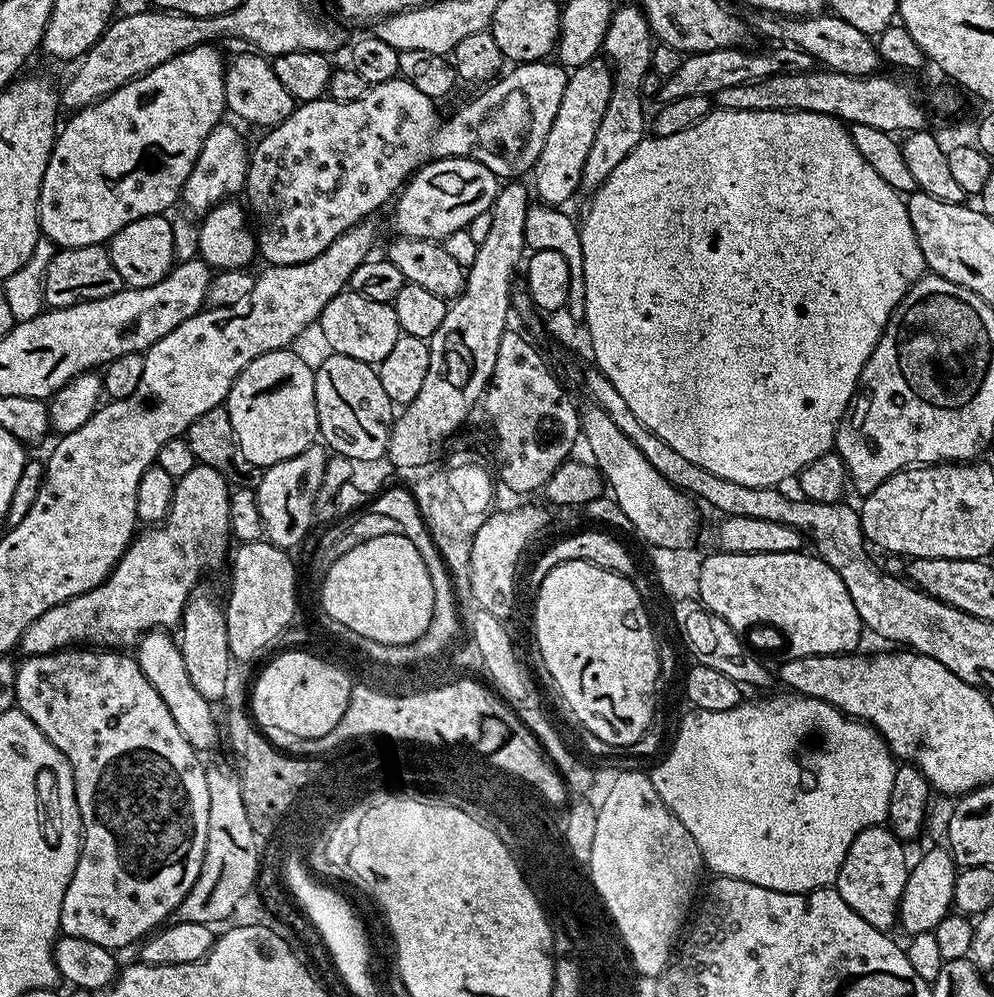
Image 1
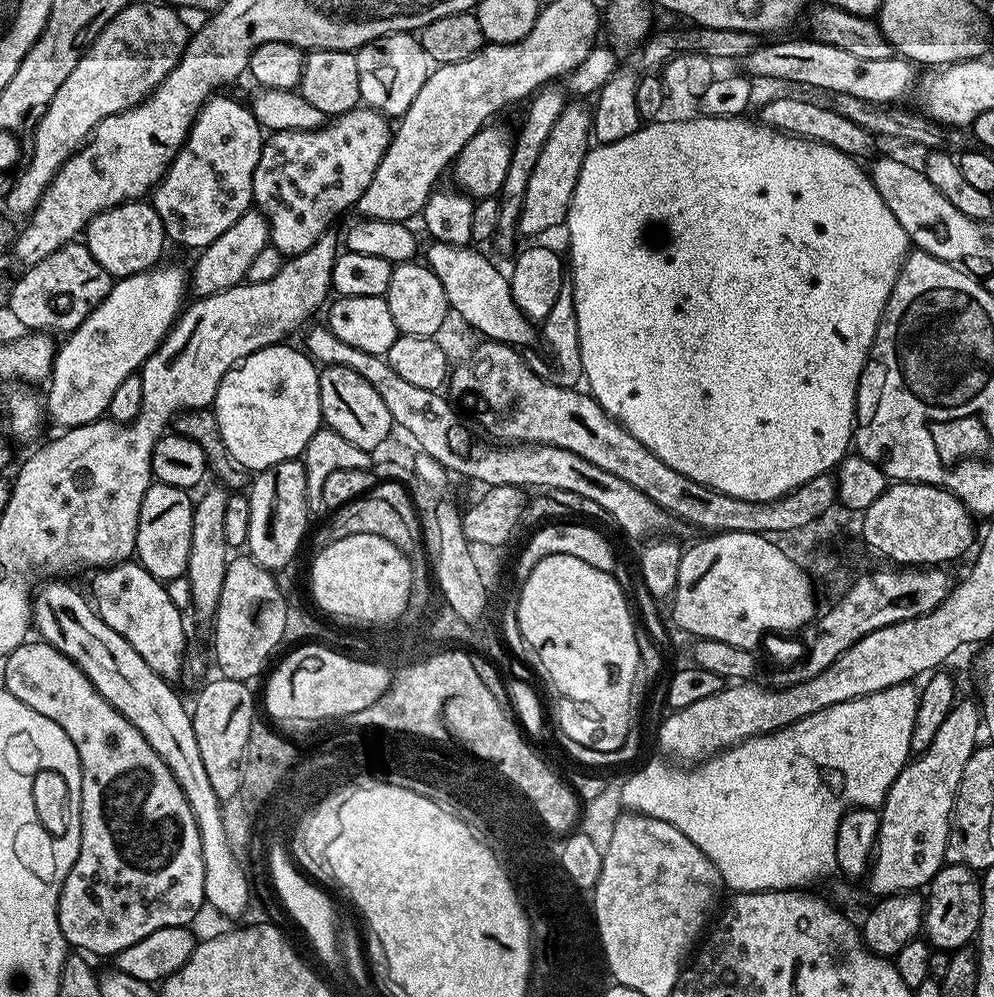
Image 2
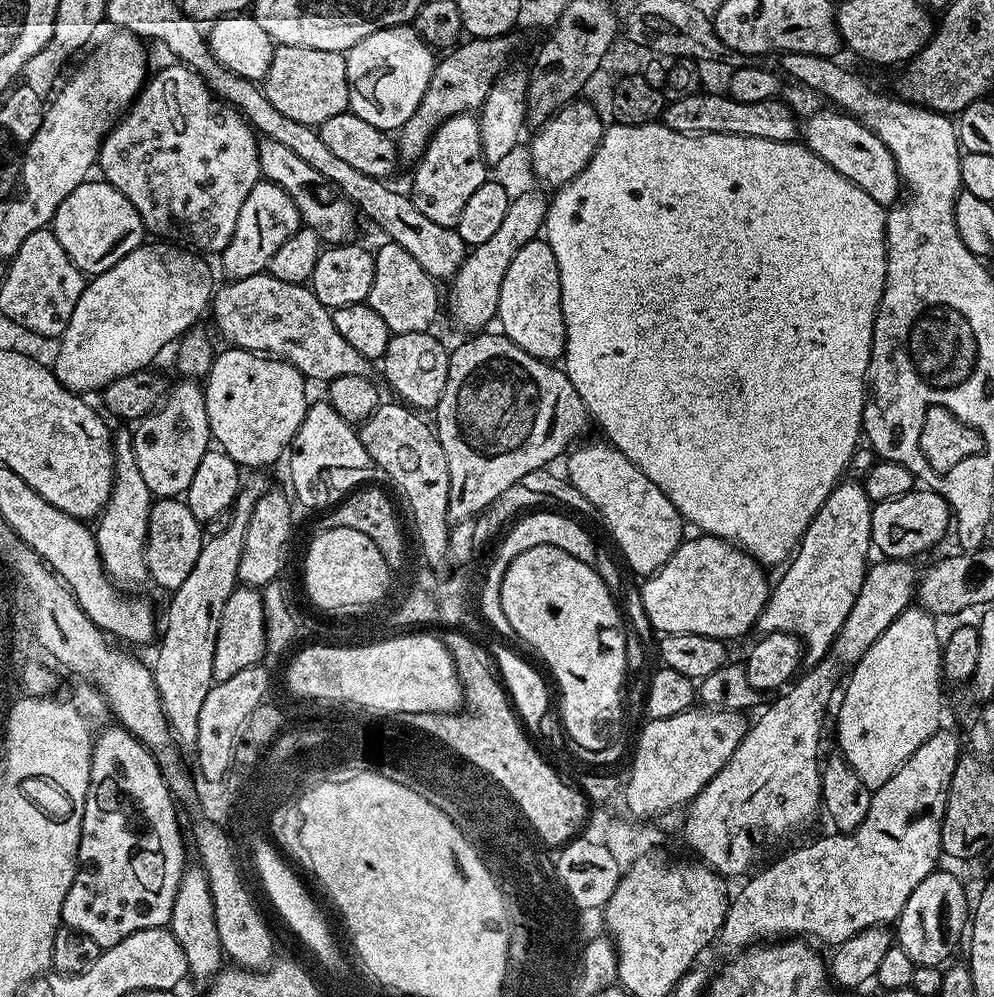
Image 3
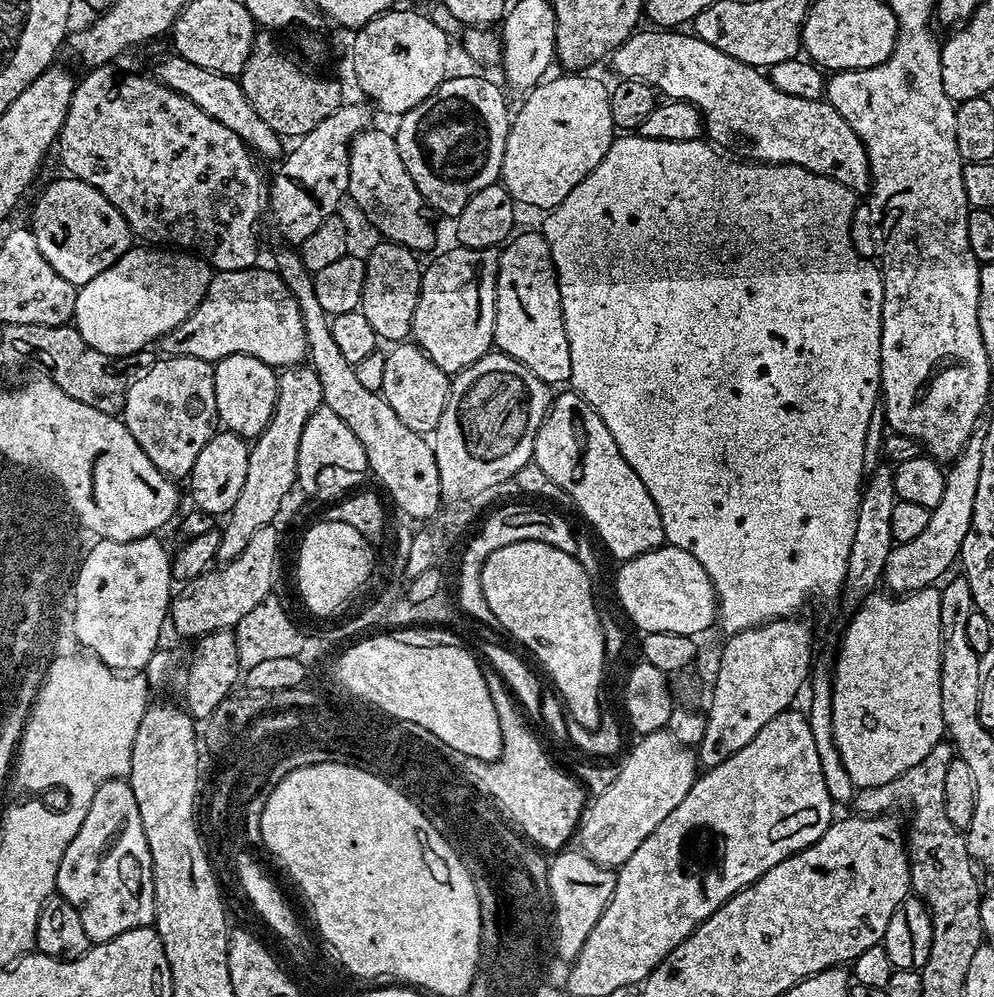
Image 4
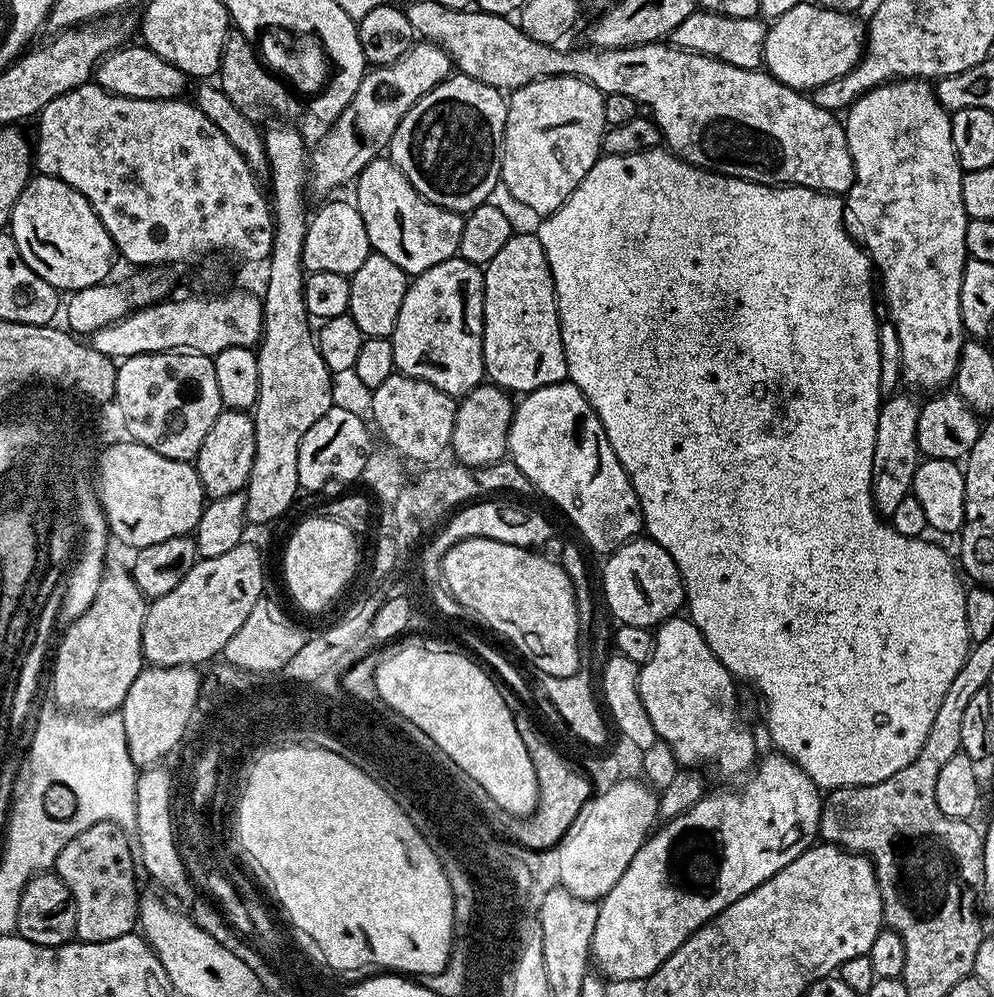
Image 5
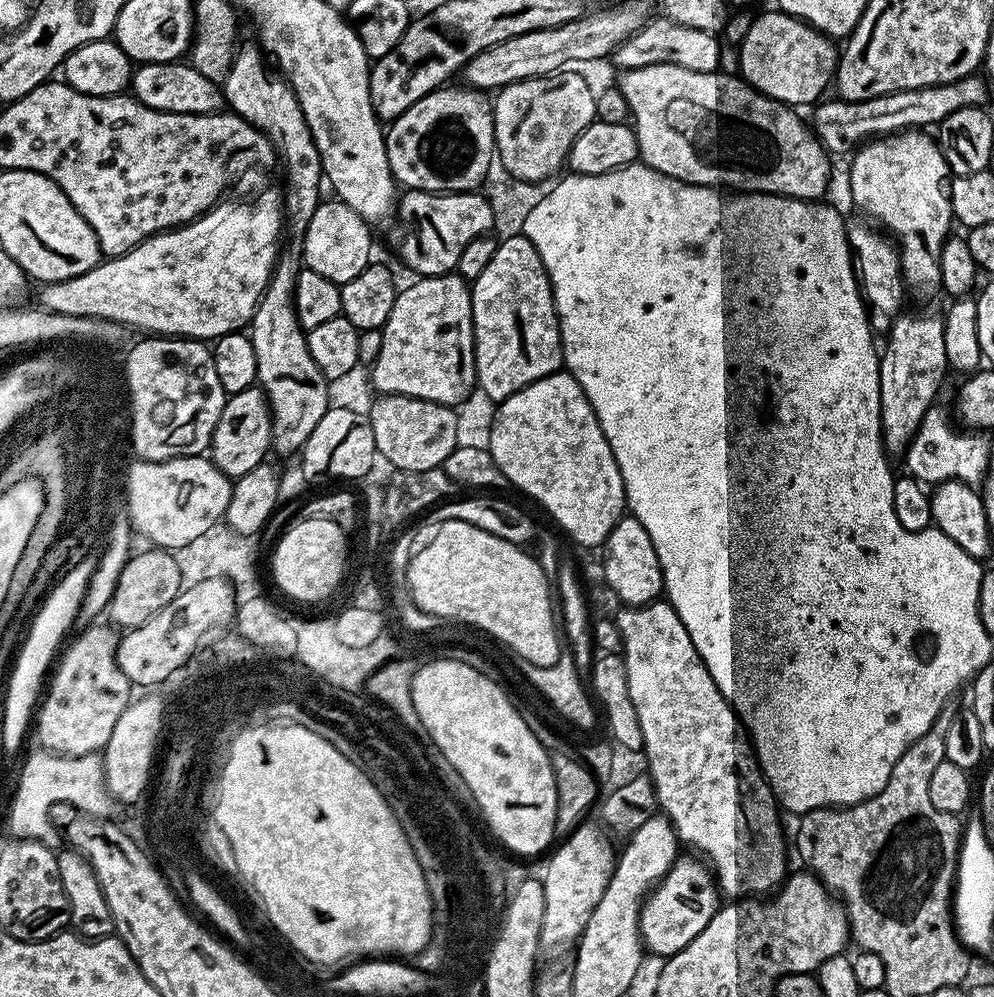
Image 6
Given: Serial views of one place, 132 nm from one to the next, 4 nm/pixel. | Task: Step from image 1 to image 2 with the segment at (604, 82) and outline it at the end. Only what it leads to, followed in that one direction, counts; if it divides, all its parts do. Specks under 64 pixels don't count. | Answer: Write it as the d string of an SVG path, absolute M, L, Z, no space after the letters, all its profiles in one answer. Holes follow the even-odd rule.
M565 103L562 114L558 114L558 122L554 122L550 136L542 146L542 154L538 154L538 162L530 173L530 182L526 182L526 198L522 202L518 225L521 237L540 236L559 224L561 227L567 221L574 186L578 182L578 174L582 170L582 162L589 147L590 120L586 115L586 108L584 112L580 104Z

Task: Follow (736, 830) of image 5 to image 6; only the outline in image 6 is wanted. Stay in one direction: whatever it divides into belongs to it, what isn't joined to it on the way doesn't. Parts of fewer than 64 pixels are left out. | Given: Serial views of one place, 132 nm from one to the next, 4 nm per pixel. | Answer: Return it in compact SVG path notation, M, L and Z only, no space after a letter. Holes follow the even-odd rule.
M692 854L677 855L670 870L640 906L640 939L643 947L654 955L672 956L694 942L702 930L706 930L706 922L714 918L721 904L722 896L709 865Z

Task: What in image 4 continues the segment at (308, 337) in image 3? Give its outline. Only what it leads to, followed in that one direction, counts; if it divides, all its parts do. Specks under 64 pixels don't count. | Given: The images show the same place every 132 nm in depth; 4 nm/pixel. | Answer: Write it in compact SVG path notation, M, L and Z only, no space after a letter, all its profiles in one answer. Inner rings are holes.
M260 267L216 272L204 300L189 314L186 322L174 326L174 330L160 337L158 348L161 348L161 353L164 356L202 358L209 362L215 362L234 354L246 354L266 362L271 368L277 370L303 365L308 355L308 339L302 322L302 314L298 310L298 302L294 294L290 294L286 282L282 282L277 272L271 267Z

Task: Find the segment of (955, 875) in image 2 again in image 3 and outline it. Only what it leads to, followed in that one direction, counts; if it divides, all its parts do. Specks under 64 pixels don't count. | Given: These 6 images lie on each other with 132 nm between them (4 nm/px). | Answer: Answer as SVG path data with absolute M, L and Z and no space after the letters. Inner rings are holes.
M937 870L922 878L906 898L906 906L902 906L900 919L894 924L894 936L899 948L910 954L913 964L940 968L953 959L952 951L969 924L970 896L968 900L963 882L952 872Z

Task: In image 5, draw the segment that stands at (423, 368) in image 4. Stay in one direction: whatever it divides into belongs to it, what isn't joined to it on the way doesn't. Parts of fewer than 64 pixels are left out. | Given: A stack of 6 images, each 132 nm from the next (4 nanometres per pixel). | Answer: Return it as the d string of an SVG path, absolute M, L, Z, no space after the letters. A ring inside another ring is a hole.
M393 372L382 386L371 389L372 418L375 431L384 435L384 440L396 452L408 460L417 460L420 466L428 466L449 451L454 434L454 418L457 401L446 395L438 386L422 382L418 378ZM376 423L376 426L375 424Z

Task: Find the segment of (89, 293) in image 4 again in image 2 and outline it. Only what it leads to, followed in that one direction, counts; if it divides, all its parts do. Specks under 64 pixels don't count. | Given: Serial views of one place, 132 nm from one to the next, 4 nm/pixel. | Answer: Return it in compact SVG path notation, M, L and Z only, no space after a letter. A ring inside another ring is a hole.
M161 263L147 268L133 276L121 276L113 283L107 298L92 311L73 332L67 333L65 344L56 349L56 358L52 365L52 374L47 381L46 416L49 421L61 424L61 429L77 428L79 424L90 424L101 419L114 398L114 390L123 379L137 375L148 361L148 355L164 341L165 334L176 323L185 307L184 291L190 288L190 280L176 264Z

